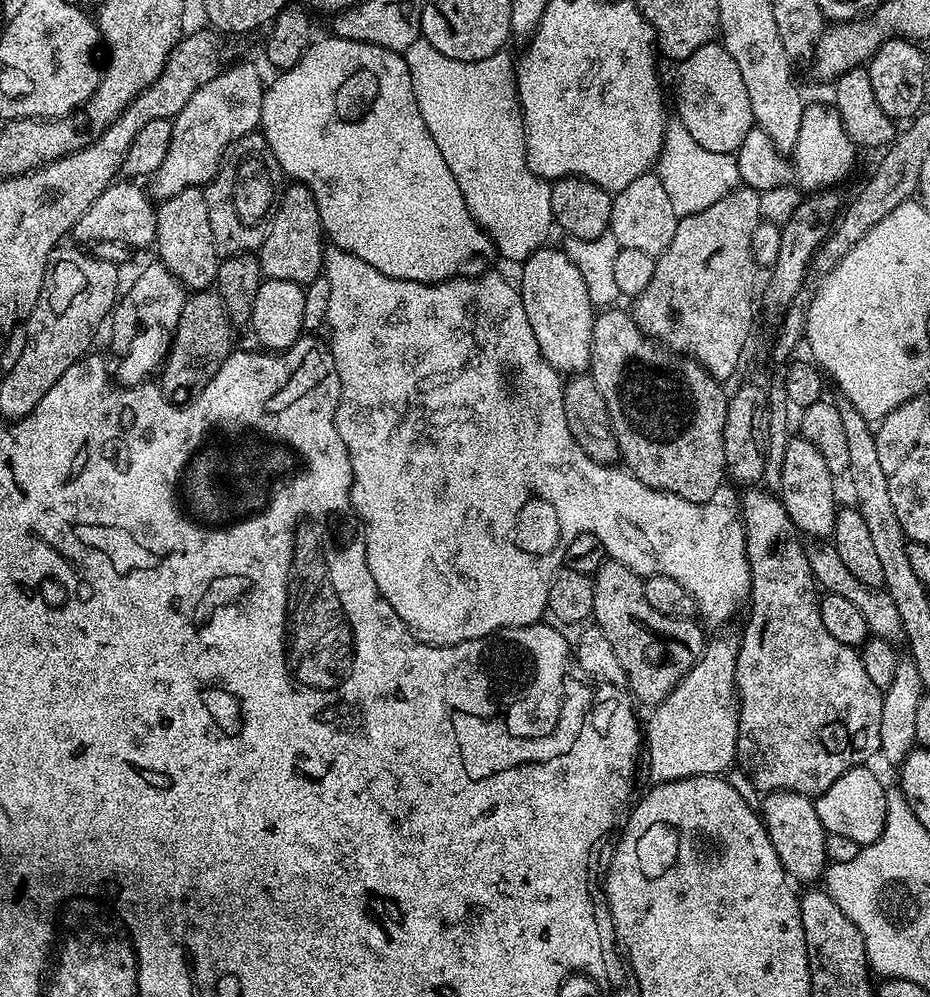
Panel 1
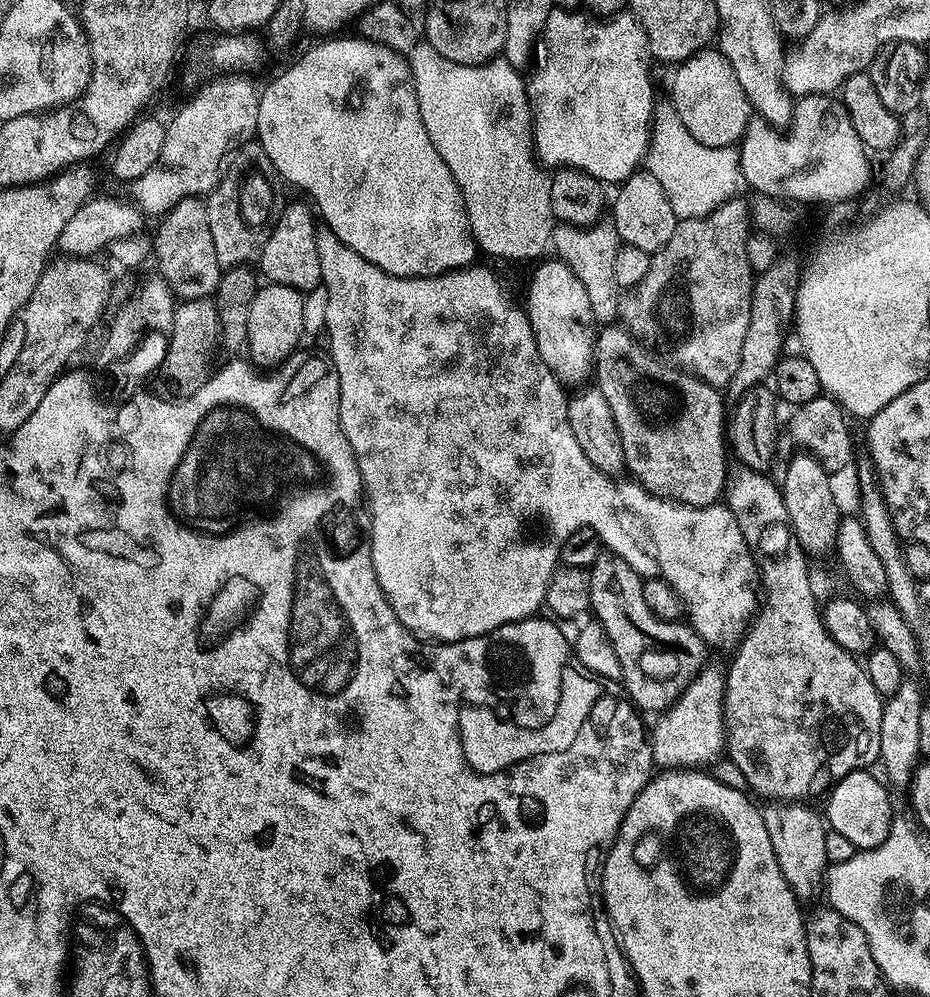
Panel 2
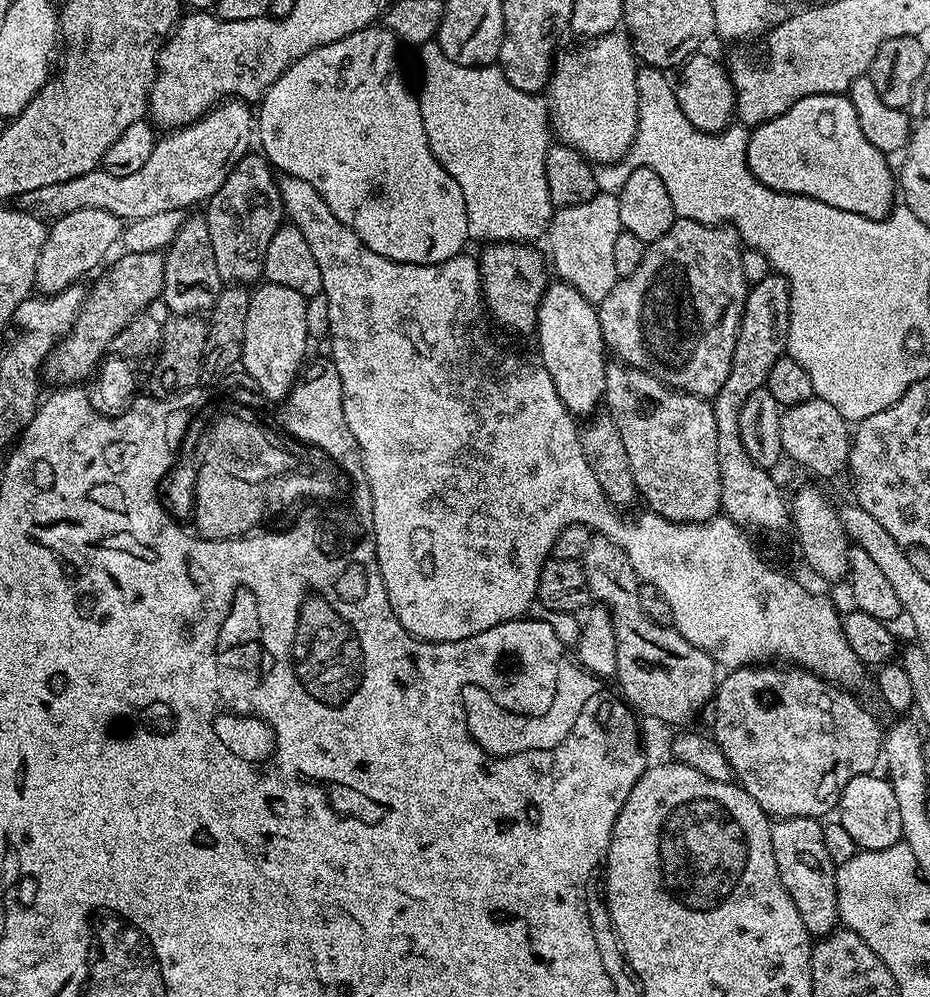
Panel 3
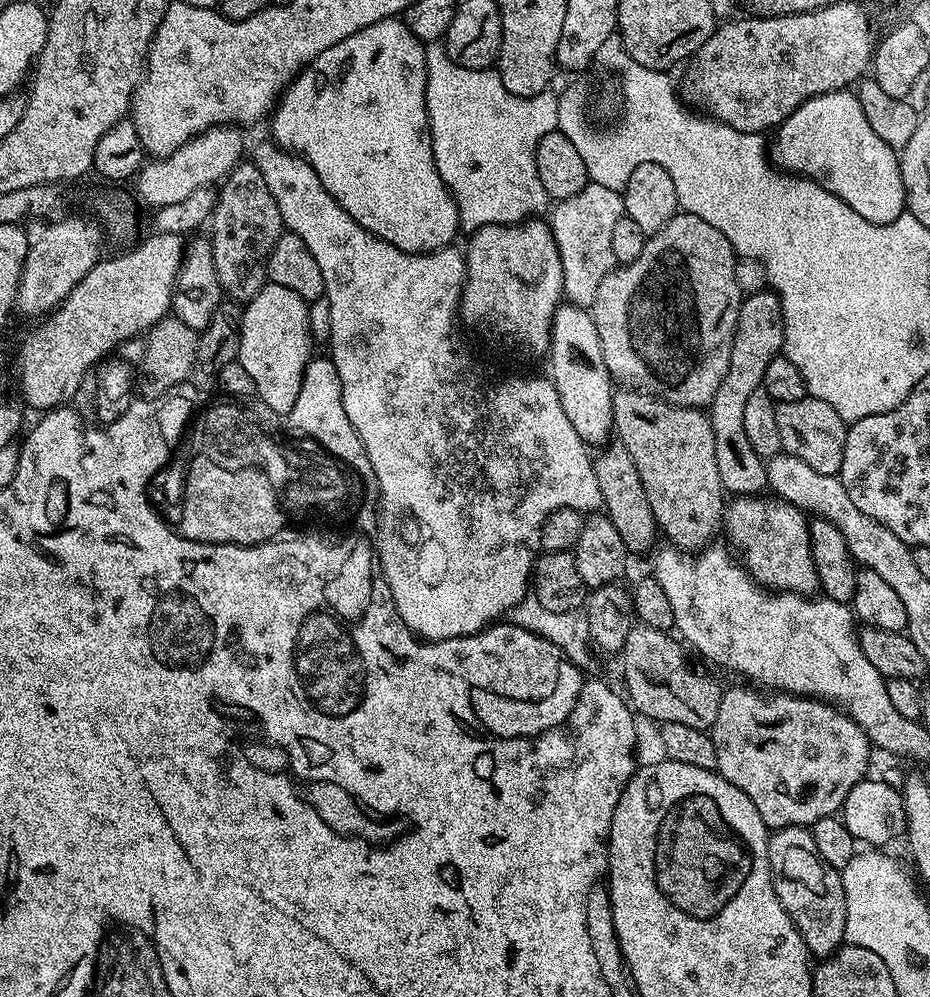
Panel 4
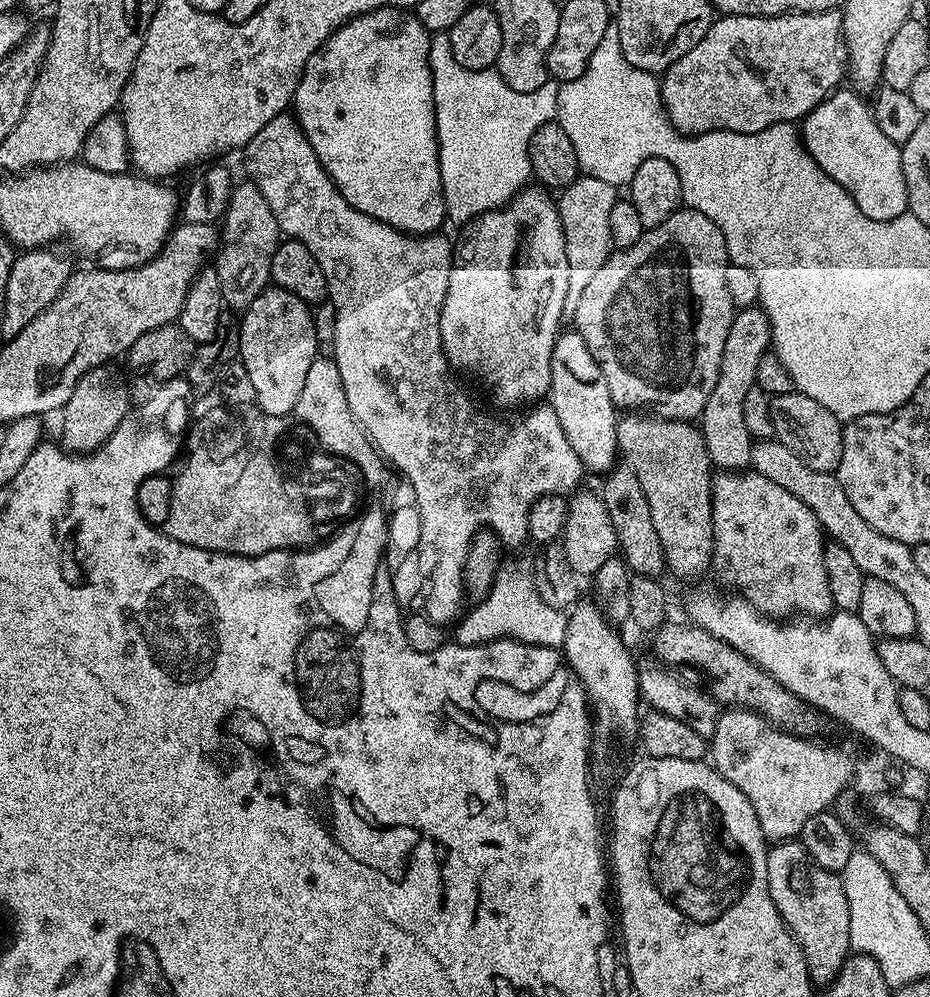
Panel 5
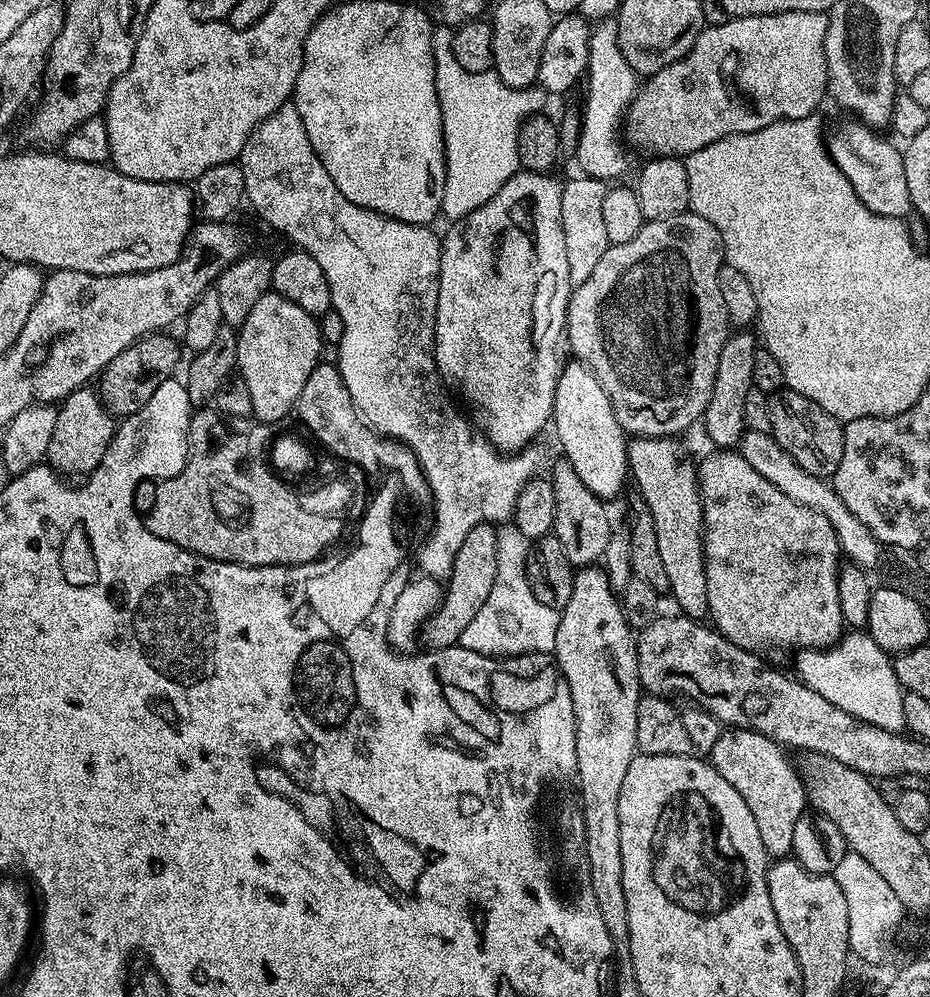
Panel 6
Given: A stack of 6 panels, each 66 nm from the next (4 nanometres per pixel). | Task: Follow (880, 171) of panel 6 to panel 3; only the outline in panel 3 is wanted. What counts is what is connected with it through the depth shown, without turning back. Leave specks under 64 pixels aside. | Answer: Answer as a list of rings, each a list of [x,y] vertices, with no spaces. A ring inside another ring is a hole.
[[[844,94],[802,98],[798,102],[794,102],[794,106],[790,106],[790,110],[786,110],[778,118],[768,120],[764,124],[755,125],[748,137],[748,169],[754,174],[754,178],[758,178],[758,182],[770,186],[770,190],[789,192],[795,196],[809,196],[818,202],[826,202],[826,206],[834,206],[838,210],[850,210],[854,214],[865,216],[871,220],[882,220],[889,215],[894,208],[892,199],[895,196],[897,199],[898,196],[898,184],[894,179],[894,168],[888,165],[888,160],[889,157],[885,153],[878,151],[874,146],[870,146],[866,134],[862,134],[862,126],[858,126],[858,114],[854,114],[854,106],[848,101],[847,95]]]

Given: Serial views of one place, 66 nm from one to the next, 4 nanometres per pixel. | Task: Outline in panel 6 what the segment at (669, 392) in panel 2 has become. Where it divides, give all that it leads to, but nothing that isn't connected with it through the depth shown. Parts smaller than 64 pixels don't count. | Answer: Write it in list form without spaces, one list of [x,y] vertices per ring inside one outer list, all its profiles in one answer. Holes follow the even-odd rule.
[[[641,436],[628,440],[628,470],[631,479],[636,479],[644,495],[643,507],[652,513],[654,530],[658,534],[658,551],[662,566],[666,569],[668,592],[676,599],[683,615],[691,620],[703,621],[708,616],[708,595],[706,594],[706,566],[704,565],[704,507],[700,501],[700,482],[695,463],[684,457],[681,441],[666,436]]]

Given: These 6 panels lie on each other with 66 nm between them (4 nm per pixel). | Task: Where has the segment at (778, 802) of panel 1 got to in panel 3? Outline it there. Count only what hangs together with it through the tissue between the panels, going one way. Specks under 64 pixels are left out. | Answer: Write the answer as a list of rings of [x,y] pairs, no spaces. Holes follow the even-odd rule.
[[[785,816],[777,819],[772,824],[772,845],[774,846],[774,862],[778,866],[782,886],[786,886],[786,894],[794,898],[794,906],[798,906],[798,914],[802,914],[802,922],[809,936],[823,938],[835,932],[840,919],[838,890],[836,889],[837,865],[833,864],[830,854],[826,854],[824,824],[814,816]]]

